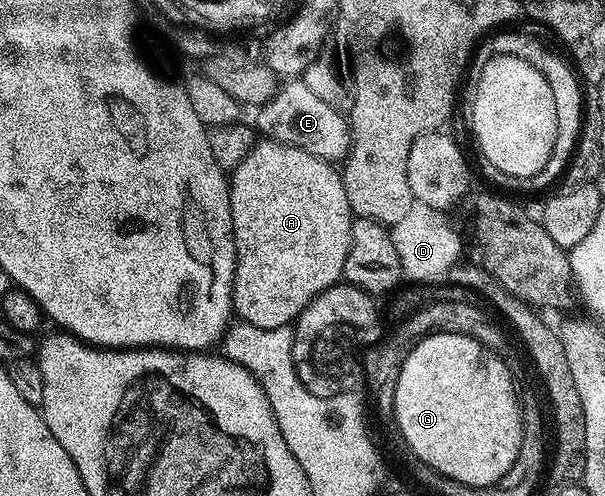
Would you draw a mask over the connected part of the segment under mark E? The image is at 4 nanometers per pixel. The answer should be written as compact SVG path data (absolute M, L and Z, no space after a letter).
M301 78L287 79L257 112L256 128L265 139L308 150L308 154L331 162L341 162L350 153L349 119L339 109L328 106L328 102L312 94Z

